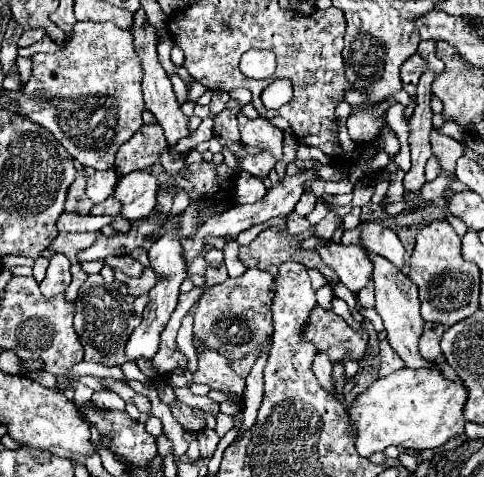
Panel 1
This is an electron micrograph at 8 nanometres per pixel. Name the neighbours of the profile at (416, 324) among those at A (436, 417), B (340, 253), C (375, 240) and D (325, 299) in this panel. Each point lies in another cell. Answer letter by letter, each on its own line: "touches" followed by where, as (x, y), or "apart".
A: touches (420, 367)
B: touches (372, 264)
C: touches (387, 259)
D: apart

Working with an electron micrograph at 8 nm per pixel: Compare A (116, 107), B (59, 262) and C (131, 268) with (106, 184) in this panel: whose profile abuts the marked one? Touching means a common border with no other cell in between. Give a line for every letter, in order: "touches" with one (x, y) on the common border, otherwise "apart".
A: touches (104, 169)
B: apart
C: apart

